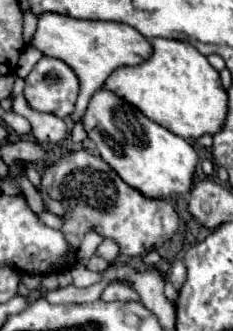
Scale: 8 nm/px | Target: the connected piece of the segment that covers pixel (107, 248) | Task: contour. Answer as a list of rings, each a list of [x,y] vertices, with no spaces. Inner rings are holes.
[[[103,241],[103,243],[97,247],[95,253],[97,253],[99,257],[103,257],[107,263],[113,263],[113,261],[117,259],[117,255],[119,255],[119,247],[117,247],[115,241]]]

